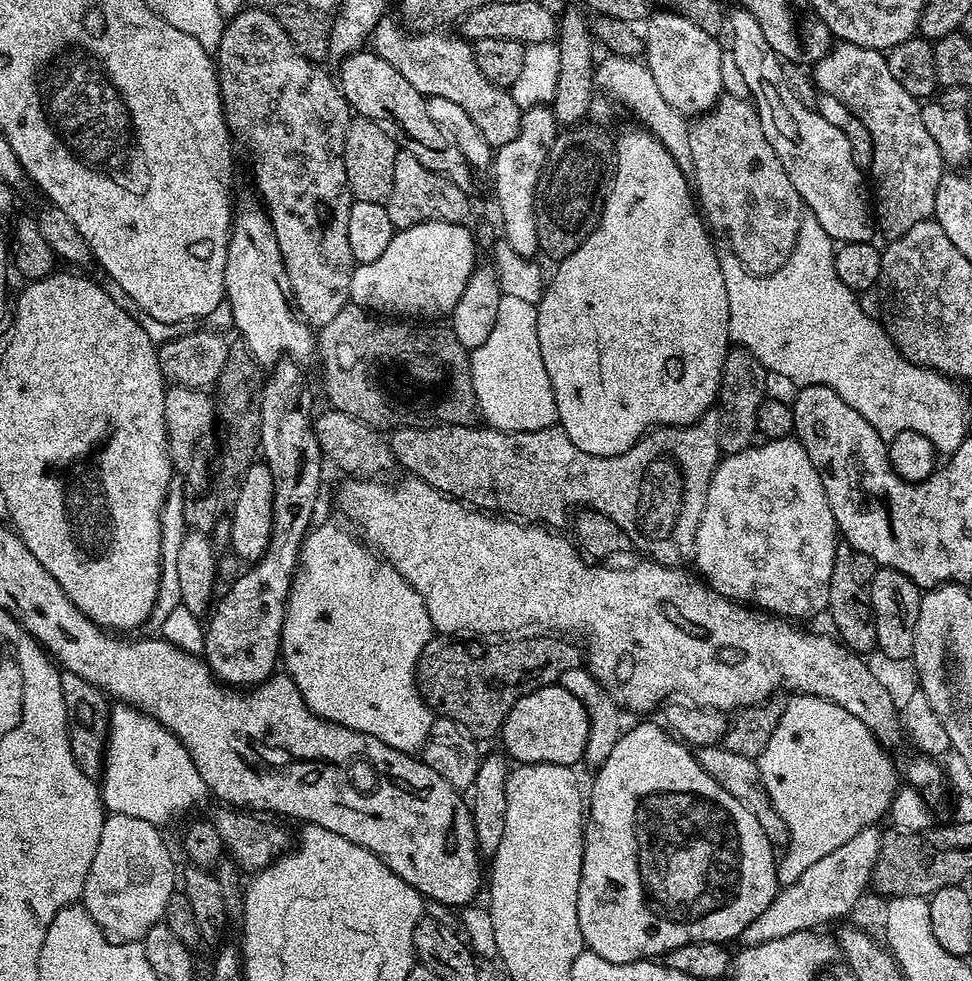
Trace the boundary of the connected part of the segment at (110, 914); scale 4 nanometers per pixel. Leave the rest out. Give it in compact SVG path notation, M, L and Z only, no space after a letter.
M120 812L105 815L102 834L98 838L98 850L94 850L94 862L86 874L82 907L109 937L120 942L139 941L147 931L164 919L166 902L174 895L178 884L178 872L172 869L172 856L160 837L161 829L149 821L128 817Z

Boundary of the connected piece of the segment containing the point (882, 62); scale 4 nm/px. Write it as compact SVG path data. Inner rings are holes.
M836 42L821 60L816 61L810 75L812 84L823 95L838 98L838 102L847 106L860 119L862 126L866 126L868 137L872 140L870 184L874 189L874 216L878 221L879 231L881 228L885 237L895 238L906 234L906 230L910 230L910 226L915 223L933 219L934 194L938 190L938 182L946 174L946 165L934 138L930 138L926 125L922 123L921 101L906 94L894 74L890 74L887 55L879 48L863 48L857 44Z

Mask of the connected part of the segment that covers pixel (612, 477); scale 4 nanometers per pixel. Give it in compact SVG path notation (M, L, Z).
M709 410L692 424L682 424L679 426L657 426L641 436L640 440L630 446L620 456L595 456L586 454L586 450L578 450L574 442L564 433L564 429L559 426L543 428L542 430L530 430L529 432L500 432L496 428L487 426L473 426L471 424L438 424L430 428L398 428L391 433L390 447L392 459L397 465L405 468L405 473L417 476L420 480L425 480L430 486L434 486L440 492L445 492L447 496L453 497L461 502L467 502L477 510L483 510L489 514L503 514L508 518L519 518L524 522L533 524L543 524L545 526L560 526L568 516L568 508L571 510L588 509L593 512L606 514L618 527L628 535L629 541L641 548L641 553L647 554L651 559L657 560L659 564L671 564L673 566L683 565L693 559L696 550L696 535L698 534L698 522L702 518L702 510L708 504L708 487L712 481L712 475L716 465L722 459L722 453L718 446L718 411Z

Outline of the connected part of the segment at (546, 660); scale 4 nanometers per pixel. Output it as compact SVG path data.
M438 634L433 640L426 642L422 654L416 663L416 687L420 689L420 694L424 698L424 703L432 709L437 717L452 720L459 724L469 736L477 741L483 742L499 733L500 728L504 725L506 714L526 694L530 694L539 688L545 688L551 684L559 684L562 674L566 670L574 670L581 667L582 648L579 643L565 638L560 634L536 634L529 640L518 638L508 638L503 646L498 644L482 644L472 642L466 644L460 638L451 638L446 634Z

